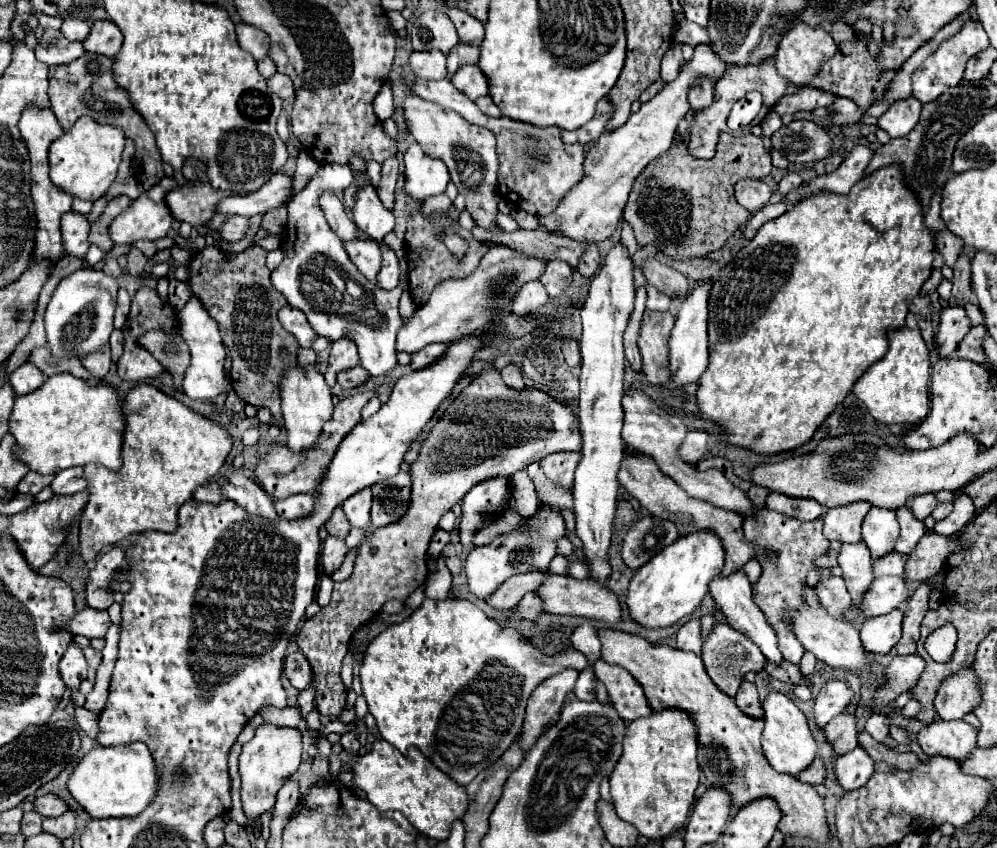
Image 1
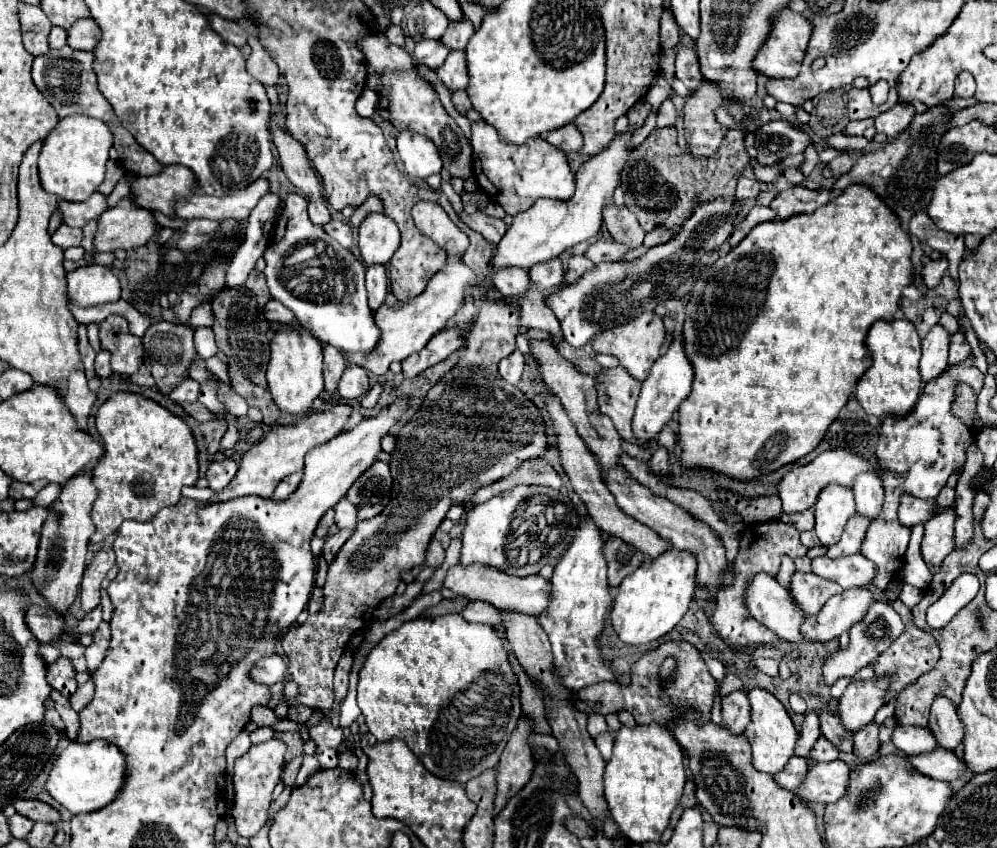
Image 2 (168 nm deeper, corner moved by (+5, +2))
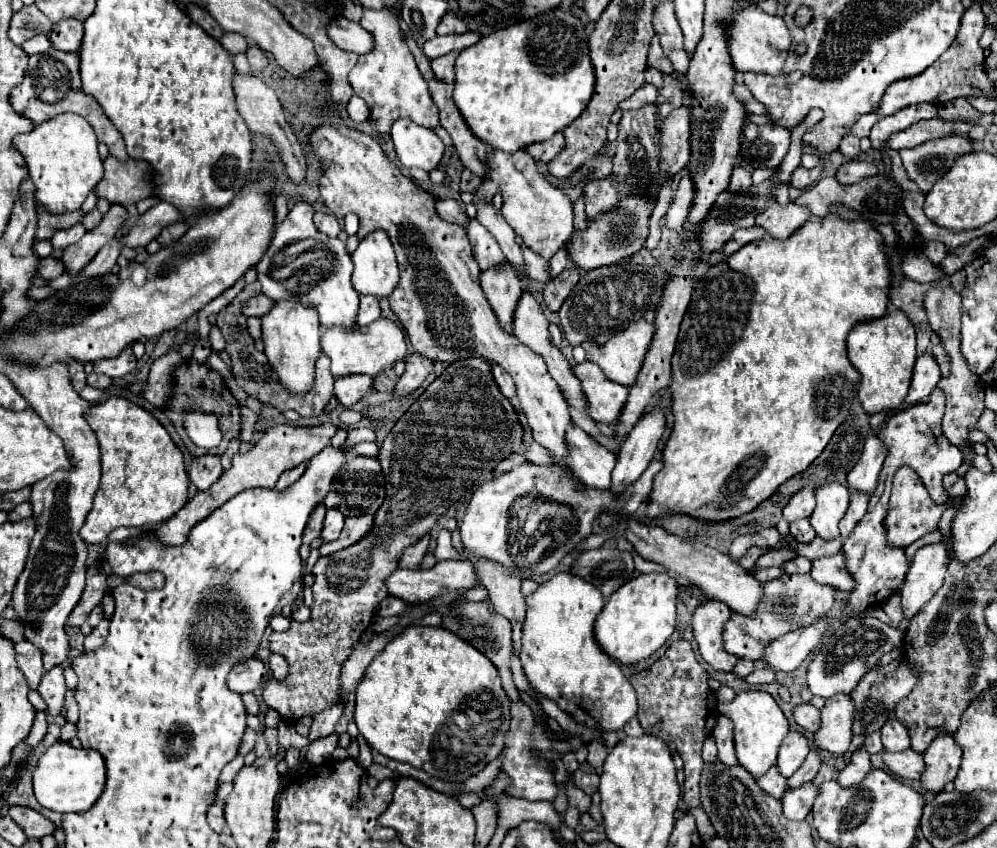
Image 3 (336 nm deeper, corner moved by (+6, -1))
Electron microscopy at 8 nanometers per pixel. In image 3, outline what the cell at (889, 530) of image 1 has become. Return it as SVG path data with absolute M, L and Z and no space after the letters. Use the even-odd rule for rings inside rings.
M868 433L864 441L862 457L858 459L858 463L848 475L848 483L846 483L848 489L852 493L872 495L876 489L884 459L886 459L886 445L882 445L882 441L874 433Z

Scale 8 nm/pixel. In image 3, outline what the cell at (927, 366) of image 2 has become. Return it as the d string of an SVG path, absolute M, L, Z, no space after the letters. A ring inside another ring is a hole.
M926 351L924 355L920 355L916 359L914 365L914 377L912 377L912 385L910 391L906 395L904 405L916 405L920 401L926 401L926 397L930 395L930 391L938 385L940 381L940 367L938 361L934 361L934 355L930 351Z

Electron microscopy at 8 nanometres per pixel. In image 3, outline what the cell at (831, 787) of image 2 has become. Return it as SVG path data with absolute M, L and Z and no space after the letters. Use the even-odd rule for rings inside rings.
M808 781L796 789L788 789L786 795L782 797L782 807L784 807L784 815L792 821L802 821L808 817L808 813L812 811L814 799L818 797L820 787L814 781Z

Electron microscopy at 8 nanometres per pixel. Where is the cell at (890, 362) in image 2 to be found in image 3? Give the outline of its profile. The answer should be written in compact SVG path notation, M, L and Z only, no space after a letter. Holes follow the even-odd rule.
M894 311L874 321L856 325L848 335L848 357L852 365L862 373L858 397L868 415L902 407L902 401L906 399L906 393L910 389L912 369L916 361L914 325L902 311Z

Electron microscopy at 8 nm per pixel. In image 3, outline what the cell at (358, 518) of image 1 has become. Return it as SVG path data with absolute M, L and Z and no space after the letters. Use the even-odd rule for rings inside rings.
M328 509L326 521L324 521L324 529L322 529L320 537L324 541L334 541L334 539L338 539L342 527L344 527L344 515L338 509Z

